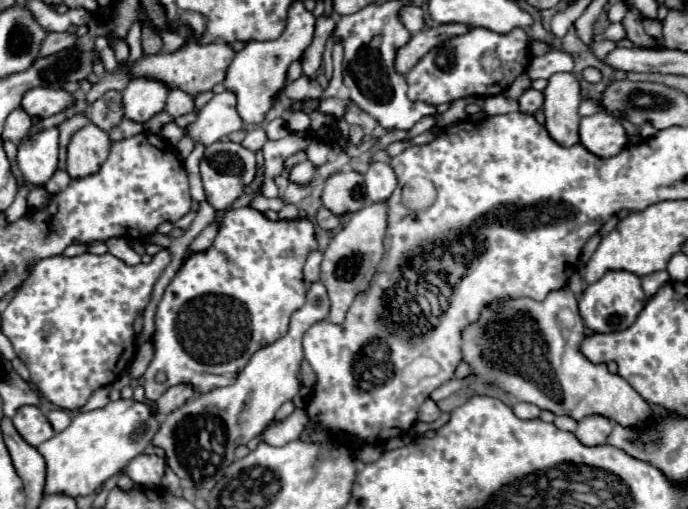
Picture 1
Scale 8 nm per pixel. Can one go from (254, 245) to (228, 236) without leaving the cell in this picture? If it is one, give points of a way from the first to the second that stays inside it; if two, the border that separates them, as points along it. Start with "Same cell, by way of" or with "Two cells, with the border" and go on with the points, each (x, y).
Same cell, by way of (240, 241)

